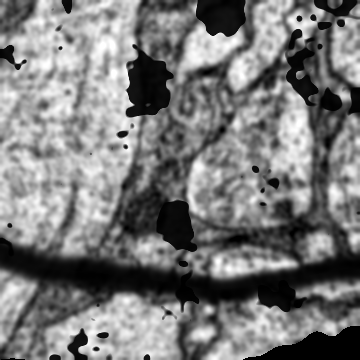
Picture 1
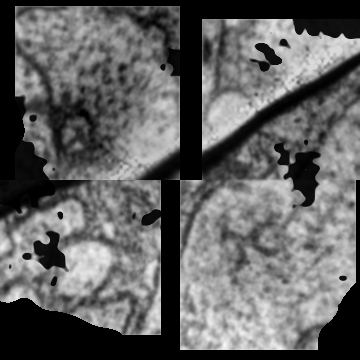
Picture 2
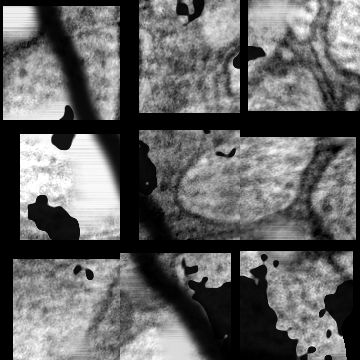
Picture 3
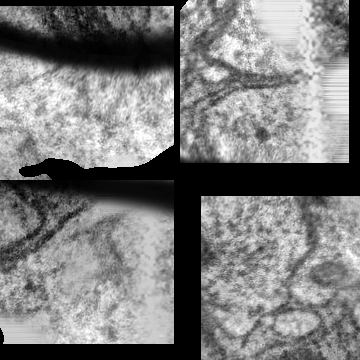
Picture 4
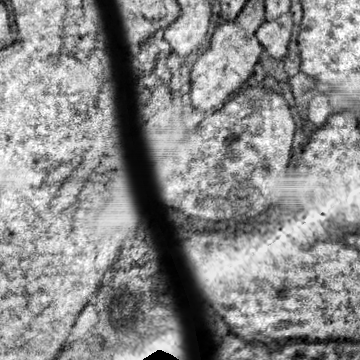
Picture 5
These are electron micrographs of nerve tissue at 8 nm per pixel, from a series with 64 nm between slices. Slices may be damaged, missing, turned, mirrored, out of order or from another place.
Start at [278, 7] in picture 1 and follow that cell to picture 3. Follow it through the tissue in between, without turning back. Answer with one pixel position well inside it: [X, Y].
[265, 31]

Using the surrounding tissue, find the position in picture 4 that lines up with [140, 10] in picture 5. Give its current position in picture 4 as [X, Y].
[11, 210]

